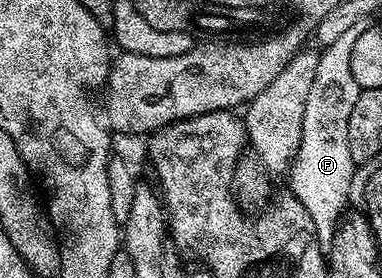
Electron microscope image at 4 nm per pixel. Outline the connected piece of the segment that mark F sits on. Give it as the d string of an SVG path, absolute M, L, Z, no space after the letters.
M361 26L350 28L339 36L339 40L335 40L335 44L320 51L319 68L315 68L315 80L311 83L307 108L303 111L301 144L287 174L288 193L297 198L303 208L307 208L307 216L311 216L311 224L315 224L317 239L325 248L332 247L337 226L347 210L345 201L349 198L349 189L355 186L355 165L348 144L348 125L351 112L363 91L351 72L351 50L361 31Z

